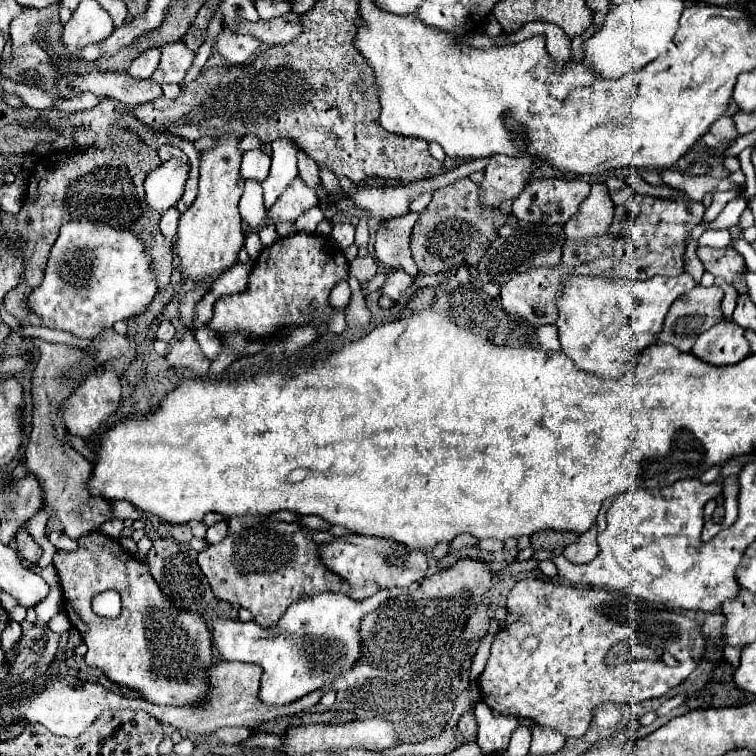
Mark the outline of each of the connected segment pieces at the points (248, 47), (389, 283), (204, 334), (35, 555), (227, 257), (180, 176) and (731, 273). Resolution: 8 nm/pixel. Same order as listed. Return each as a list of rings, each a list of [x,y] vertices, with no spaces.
[[[225,34],[225,36],[217,36],[215,48],[219,52],[223,52],[223,56],[229,64],[247,64],[255,56],[259,44],[261,42],[253,36]]]
[[[391,270],[387,274],[387,278],[385,278],[385,284],[381,288],[381,294],[383,296],[389,296],[395,302],[395,300],[399,300],[405,294],[405,290],[411,284],[413,284],[413,278],[405,270]]]
[[[201,326],[201,328],[197,329],[195,333],[195,339],[197,340],[199,346],[201,346],[203,354],[205,354],[209,360],[213,360],[213,358],[219,354],[221,340],[219,340],[219,336],[217,336],[211,328]]]
[[[25,530],[17,532],[17,544],[19,544],[19,554],[29,564],[37,564],[37,560],[41,558],[41,548],[39,548],[39,544],[35,544],[35,540]]]
[[[229,132],[217,136],[217,144],[201,152],[199,194],[191,208],[179,218],[177,234],[177,256],[181,260],[181,270],[187,280],[199,282],[213,274],[219,276],[237,262],[237,252],[243,248],[241,214],[237,208],[245,186],[245,180],[239,176],[241,158],[241,136]]]
[[[171,158],[163,162],[145,180],[147,204],[159,212],[165,212],[183,196],[183,186],[187,178],[189,162],[183,162],[181,158]]]
[[[727,246],[727,248],[697,248],[697,256],[709,274],[725,278],[727,284],[733,284],[735,276],[741,276],[747,272],[743,256],[731,246]]]

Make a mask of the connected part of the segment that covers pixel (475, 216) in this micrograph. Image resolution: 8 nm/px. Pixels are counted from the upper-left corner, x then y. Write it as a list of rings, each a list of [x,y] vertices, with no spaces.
[[[469,178],[457,180],[433,192],[429,206],[419,214],[419,220],[413,226],[411,234],[413,260],[423,274],[435,274],[463,264],[469,252],[479,250],[481,246],[493,240],[499,222],[495,224],[491,218],[481,218],[481,206],[477,196],[479,186],[473,184]]]

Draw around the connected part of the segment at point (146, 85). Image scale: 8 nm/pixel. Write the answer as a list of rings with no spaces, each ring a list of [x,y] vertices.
[[[91,72],[85,76],[77,76],[71,84],[71,90],[77,94],[93,92],[95,96],[119,100],[131,106],[151,102],[163,94],[161,84],[157,84],[155,80],[135,80],[127,72]]]

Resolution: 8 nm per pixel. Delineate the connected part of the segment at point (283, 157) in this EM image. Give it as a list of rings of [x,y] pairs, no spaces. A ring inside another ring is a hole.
[[[277,138],[271,142],[271,172],[267,180],[263,180],[263,198],[265,208],[271,208],[281,192],[297,178],[297,160],[295,160],[297,146],[289,138]]]

